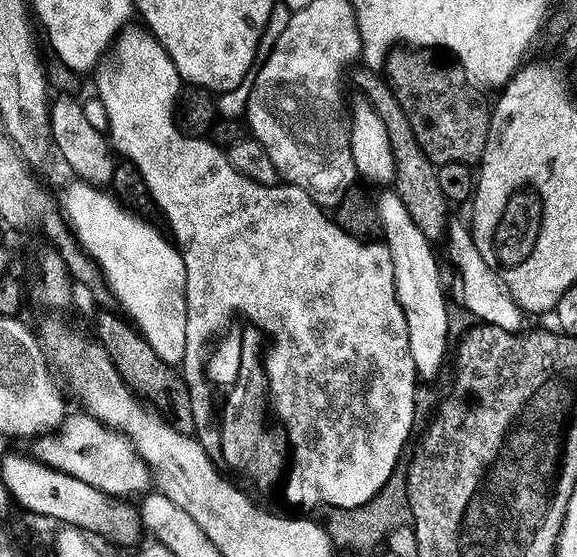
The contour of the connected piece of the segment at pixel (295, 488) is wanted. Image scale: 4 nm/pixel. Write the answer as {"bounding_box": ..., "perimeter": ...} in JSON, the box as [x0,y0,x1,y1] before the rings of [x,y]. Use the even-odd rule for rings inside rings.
{"bounding_box":[94,25,418,509],"perimeter":[[[132,25],[121,31],[111,48],[111,59],[112,64],[109,67],[100,65],[94,71],[94,76],[96,75],[95,94],[105,105],[109,117],[107,134],[110,136],[113,148],[119,154],[121,151],[124,154],[121,156],[127,162],[138,165],[138,173],[142,173],[159,214],[164,214],[164,219],[168,222],[169,229],[172,230],[171,238],[180,251],[186,269],[186,353],[178,365],[178,370],[190,393],[190,413],[194,413],[194,425],[196,426],[195,438],[200,440],[202,449],[206,449],[206,453],[213,461],[221,458],[220,428],[217,420],[212,420],[212,395],[208,392],[210,382],[205,375],[205,367],[208,363],[210,344],[228,327],[227,323],[235,315],[236,318],[252,315],[252,319],[260,319],[260,323],[264,323],[263,334],[267,338],[272,338],[272,348],[268,352],[266,350],[263,352],[262,360],[264,377],[267,380],[266,399],[270,404],[271,414],[273,411],[277,421],[284,426],[282,435],[290,448],[290,462],[287,464],[286,478],[283,480],[285,501],[293,503],[296,507],[316,507],[316,509],[327,507],[354,509],[355,506],[364,505],[366,501],[370,501],[379,493],[387,478],[390,477],[402,445],[406,442],[407,434],[411,431],[414,421],[414,391],[418,384],[414,360],[410,355],[410,344],[407,341],[406,318],[403,316],[402,307],[395,295],[394,264],[391,260],[390,249],[380,241],[378,243],[377,241],[364,242],[355,239],[352,235],[347,235],[335,221],[329,216],[327,219],[320,212],[319,205],[312,200],[315,198],[304,188],[291,185],[274,187],[262,185],[250,177],[240,175],[234,169],[234,165],[230,165],[227,154],[221,148],[219,151],[214,144],[208,143],[207,138],[195,139],[189,135],[183,135],[176,125],[176,100],[180,98],[182,80],[174,61],[168,56],[162,44],[153,37],[151,31],[140,25],[137,27]]]}

